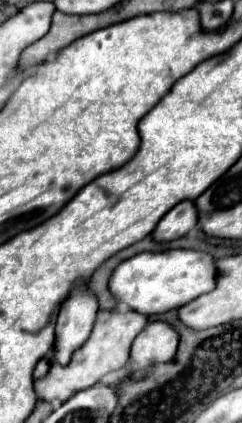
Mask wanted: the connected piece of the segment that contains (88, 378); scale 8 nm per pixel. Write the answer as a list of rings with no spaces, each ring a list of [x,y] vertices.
[[[106,310],[106,318],[94,324],[90,338],[74,352],[70,364],[68,366],[52,364],[50,372],[44,378],[34,382],[38,398],[48,400],[52,404],[66,402],[72,394],[96,384],[104,374],[122,368],[130,358],[130,346],[132,346],[134,338],[142,332],[142,328],[146,324],[148,324],[146,314],[140,314],[140,312],[134,312],[134,310],[128,310],[128,312]]]

